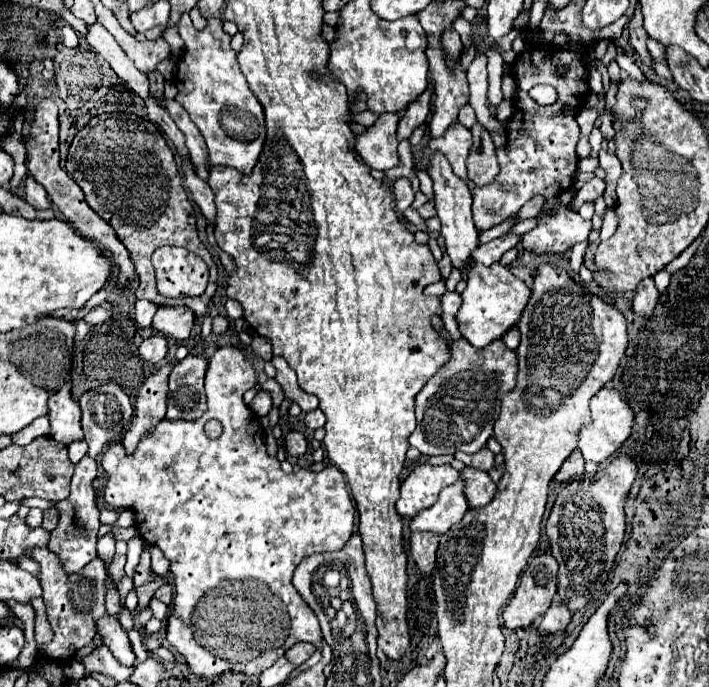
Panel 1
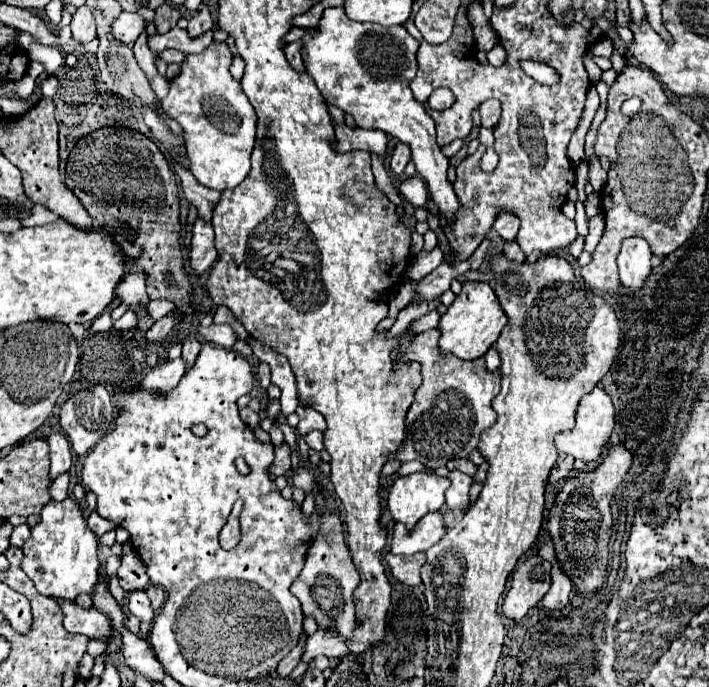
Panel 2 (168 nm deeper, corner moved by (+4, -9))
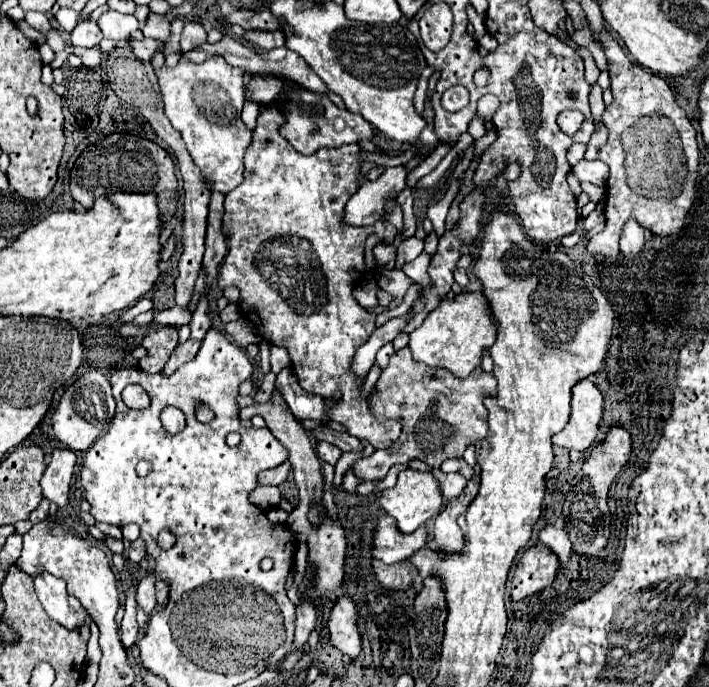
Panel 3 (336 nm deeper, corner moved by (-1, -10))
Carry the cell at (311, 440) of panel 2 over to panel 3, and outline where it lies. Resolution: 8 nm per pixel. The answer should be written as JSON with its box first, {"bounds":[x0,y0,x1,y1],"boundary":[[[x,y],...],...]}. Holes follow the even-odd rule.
{"bounds":[316,441,342,463],"boundary":[[[320,441],[318,445],[316,445],[316,453],[318,453],[318,457],[322,459],[322,461],[328,461],[328,463],[336,463],[338,461],[338,457],[342,455],[342,451],[338,451],[338,447],[334,447],[334,445],[330,445],[330,443],[326,443],[326,441]]]}

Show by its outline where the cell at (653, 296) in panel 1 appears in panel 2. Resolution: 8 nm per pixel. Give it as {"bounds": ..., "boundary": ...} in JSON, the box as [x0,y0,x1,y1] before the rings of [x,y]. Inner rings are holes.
{"bounds":[617,238,651,290],"boundary":[[[625,238],[617,256],[621,284],[629,290],[639,290],[649,276],[651,250],[643,238]]]}

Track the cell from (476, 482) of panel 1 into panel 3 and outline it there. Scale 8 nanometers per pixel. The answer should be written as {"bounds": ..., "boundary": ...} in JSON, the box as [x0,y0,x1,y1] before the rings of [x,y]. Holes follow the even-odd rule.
{"bounds":[432,469,466,499],"boundary":[[[434,469],[432,475],[440,481],[440,489],[446,499],[456,499],[466,487],[466,479],[462,479],[458,473],[444,473],[442,469]]]}

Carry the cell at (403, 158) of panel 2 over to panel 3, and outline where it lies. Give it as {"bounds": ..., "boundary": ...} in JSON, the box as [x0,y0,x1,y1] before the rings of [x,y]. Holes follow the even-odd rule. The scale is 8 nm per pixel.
{"bounds":[344,167,406,225],"boundary":[[[386,167],[386,171],[370,183],[364,183],[346,203],[344,223],[372,225],[382,217],[384,203],[406,187],[406,167]]]}

